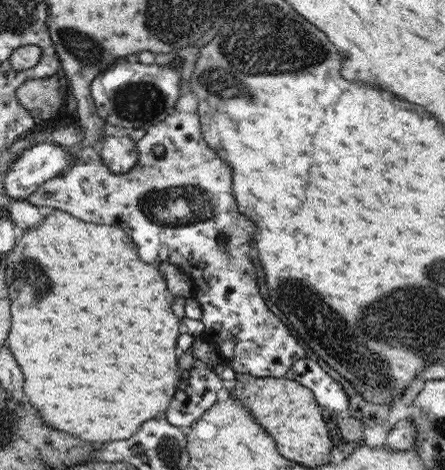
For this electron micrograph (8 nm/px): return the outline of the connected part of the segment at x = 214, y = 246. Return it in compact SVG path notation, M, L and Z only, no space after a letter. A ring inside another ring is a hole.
M198 111L174 112L164 121L145 130L145 136L139 141L140 161L134 169L126 173L112 172L95 147L86 147L80 158L76 158L74 165L64 174L45 182L25 200L38 207L50 206L55 210L66 210L90 223L124 228L136 243L140 243L140 255L144 255L148 263L173 263L194 280L194 297L202 306L203 332L210 335L226 365L237 374L284 378L292 364L305 357L305 351L286 329L286 325L273 312L268 311L260 295L256 269L250 263L252 257L248 255L256 225L236 207L231 165L205 139ZM158 145L164 149L162 155L156 155L154 151Z

